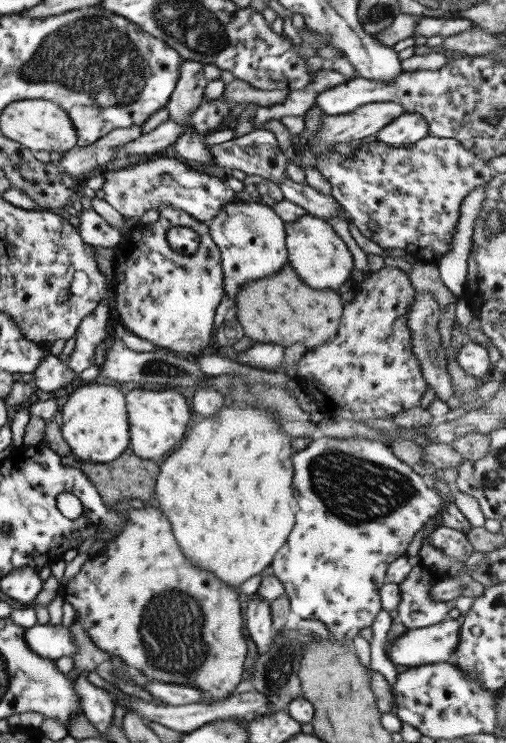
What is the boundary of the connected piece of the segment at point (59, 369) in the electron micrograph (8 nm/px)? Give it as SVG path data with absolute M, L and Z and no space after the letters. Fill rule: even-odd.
M49 353L33 370L33 383L38 396L50 396L54 391L64 388L66 384L73 383L77 375L69 369L65 361Z

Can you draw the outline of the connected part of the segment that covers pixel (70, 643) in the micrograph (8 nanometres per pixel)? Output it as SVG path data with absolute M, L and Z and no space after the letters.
M35 623L26 628L23 633L25 644L35 652L39 658L55 660L61 656L72 656L77 646L71 638L69 628L49 623L40 625Z

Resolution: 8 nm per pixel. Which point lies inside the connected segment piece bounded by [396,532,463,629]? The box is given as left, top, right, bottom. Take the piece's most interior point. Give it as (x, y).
(416, 609)

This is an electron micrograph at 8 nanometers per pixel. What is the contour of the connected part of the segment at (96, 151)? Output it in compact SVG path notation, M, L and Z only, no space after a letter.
M141 125L111 130L89 146L65 150L56 164L80 183L95 167L117 158L117 145L127 144L140 134Z

